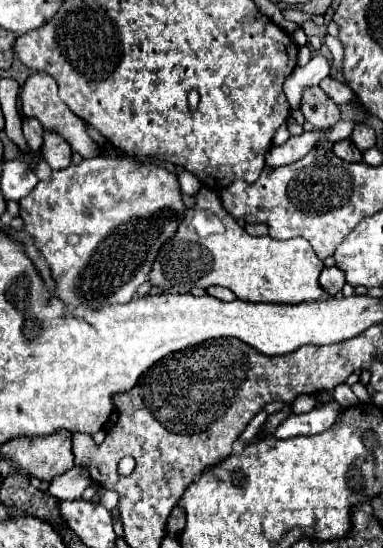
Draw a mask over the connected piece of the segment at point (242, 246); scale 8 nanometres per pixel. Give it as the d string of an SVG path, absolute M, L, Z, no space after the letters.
M200 189L196 199L196 209L214 211L222 219L226 231L222 235L198 237L190 225L192 209L188 209L176 235L160 249L160 255L148 277L152 285L160 287L164 293L172 293L172 289L176 289L176 293L188 293L190 287L206 289L210 285L220 285L230 289L242 301L280 305L318 301L324 297L324 289L318 281L322 261L316 257L312 245L306 239L296 237L276 241L270 237L252 237L222 207L216 191Z

